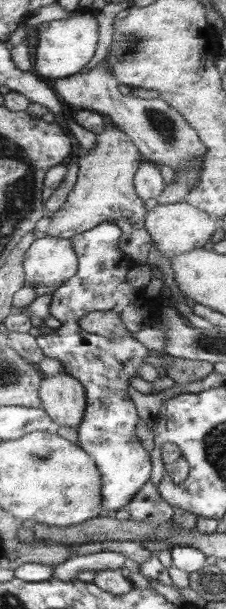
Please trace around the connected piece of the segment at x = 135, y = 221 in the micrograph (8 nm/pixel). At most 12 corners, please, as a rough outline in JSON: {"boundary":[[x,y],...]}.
{"boundary":[[106,125],[78,161],[45,237],[71,240],[103,223],[125,231],[147,264],[154,240],[134,184],[134,139]]}

